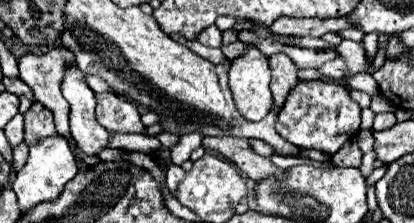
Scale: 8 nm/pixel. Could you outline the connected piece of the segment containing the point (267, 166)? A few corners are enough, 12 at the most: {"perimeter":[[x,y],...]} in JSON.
{"perimeter":[[246,138],[202,140],[202,148],[222,154],[252,180],[282,176],[268,158],[250,150]]}

